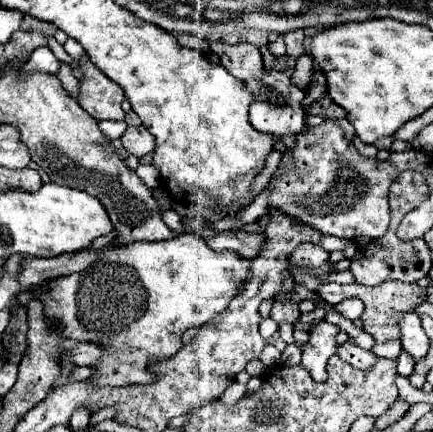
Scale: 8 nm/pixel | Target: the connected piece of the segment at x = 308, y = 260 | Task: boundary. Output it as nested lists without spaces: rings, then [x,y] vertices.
[[[301,243],[301,245],[293,251],[293,255],[291,255],[291,259],[289,259],[289,265],[291,265],[291,267],[317,269],[317,267],[321,267],[321,265],[327,263],[327,261],[329,261],[329,253],[327,253],[323,247],[313,245],[313,243]]]

